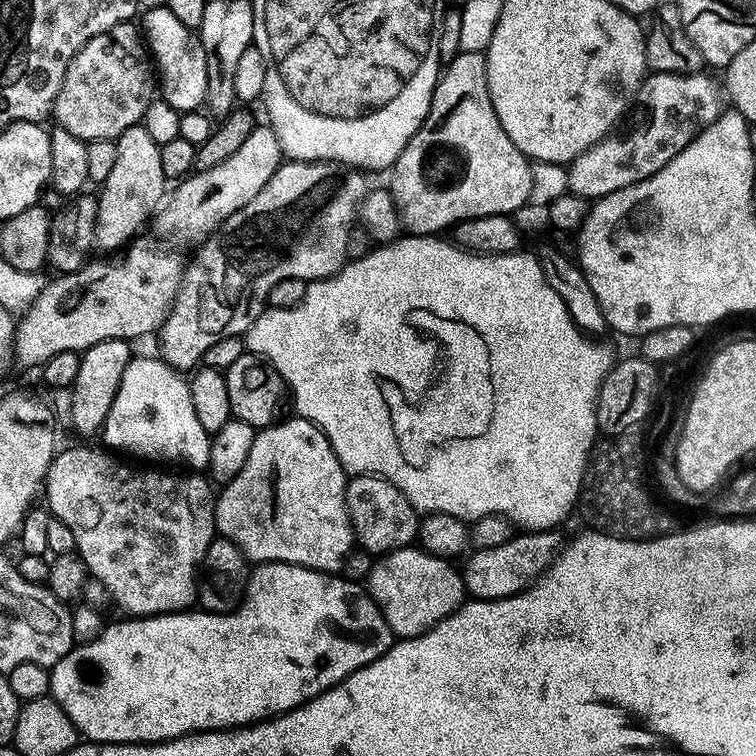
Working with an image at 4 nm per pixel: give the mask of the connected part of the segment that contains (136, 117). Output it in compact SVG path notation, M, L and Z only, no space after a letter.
M135 23L119 24L86 42L68 61L58 90L54 120L85 142L116 138L143 121L158 92L154 64L146 41Z

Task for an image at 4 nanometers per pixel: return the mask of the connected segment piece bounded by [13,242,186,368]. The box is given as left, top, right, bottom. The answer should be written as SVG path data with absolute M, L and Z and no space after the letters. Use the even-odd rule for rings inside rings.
M136 242L131 245L123 253L125 254L121 260L96 260L93 259L91 262L85 263L84 267L74 270L73 272L65 272L57 275L57 280L49 279L45 283L44 289L41 294L37 296L36 300L33 301L28 308L24 309L22 315L16 320L16 332L15 332L15 346L13 348L13 357L18 364L24 366L35 366L35 368L43 366L47 361L60 354L62 352L76 352L81 353L88 349L92 345L97 345L98 342L106 340L126 340L133 341L134 338L140 338L142 336L148 336L151 334L159 333L160 328L164 325L164 320L170 314L170 310L174 306L174 298L178 294L180 284L184 281L184 274L186 271L186 260L183 260L178 253L175 252L175 247L169 246L167 243L164 244L140 244Z

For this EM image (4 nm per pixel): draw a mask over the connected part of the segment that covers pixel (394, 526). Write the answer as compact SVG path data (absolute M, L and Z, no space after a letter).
M356 474L344 485L346 494L346 506L348 507L348 517L352 523L352 530L359 547L371 554L387 554L396 552L399 548L409 547L418 536L418 513L412 507L402 490L394 486L390 481L382 479L381 476L371 474Z

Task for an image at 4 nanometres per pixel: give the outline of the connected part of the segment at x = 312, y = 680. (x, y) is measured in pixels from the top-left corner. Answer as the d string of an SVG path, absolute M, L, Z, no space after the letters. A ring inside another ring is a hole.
M262 564L259 565L251 573L248 582L248 591L244 593L242 603L235 610L230 612L205 612L203 610L185 610L178 612L168 612L164 615L154 616L138 616L135 618L123 618L117 624L110 623L103 629L99 636L94 637L88 643L77 643L73 646L67 654L57 661L55 665L50 668L50 696L51 699L56 700L62 706L62 710L70 718L70 722L75 726L77 733L85 741L95 742L98 744L161 744L164 740L173 740L179 736L188 736L192 732L218 732L221 728L243 728L246 724L255 724L261 720L267 720L273 716L279 716L281 712L288 712L291 708L298 708L305 704L307 700L312 700L316 696L321 696L328 688L334 687L335 684L343 682L351 672L356 672L360 668L365 668L372 660L377 660L381 654L387 652L394 643L394 637L388 624L384 621L383 614L380 613L380 608L372 601L371 596L359 583L352 583L349 580L341 578L336 574L329 574L327 572L315 572L309 568L302 566L294 566L293 564Z

